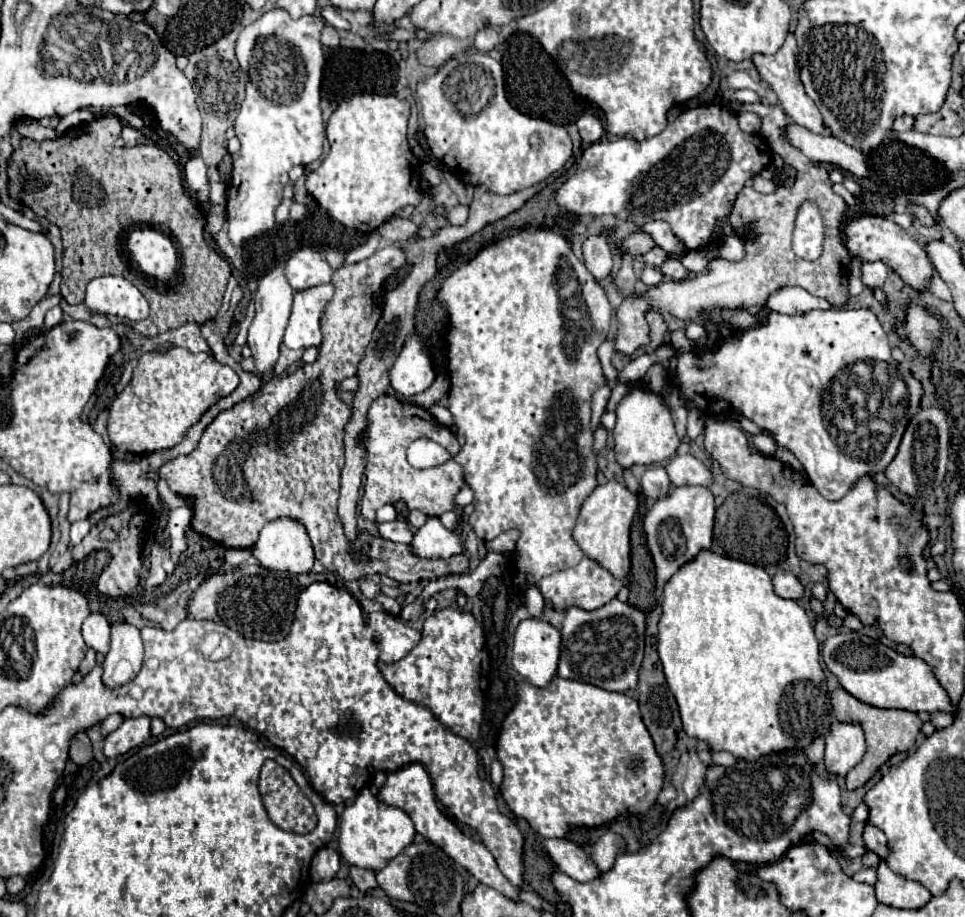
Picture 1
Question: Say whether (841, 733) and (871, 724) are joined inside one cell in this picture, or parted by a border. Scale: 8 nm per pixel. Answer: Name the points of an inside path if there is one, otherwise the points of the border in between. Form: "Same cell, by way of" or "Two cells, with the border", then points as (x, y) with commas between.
Two cells, with the border (834, 720), (843, 723), (854, 723), (860, 725), (862, 730), (864, 730), (866, 753), (862, 761), (857, 766), (854, 766), (845, 777)

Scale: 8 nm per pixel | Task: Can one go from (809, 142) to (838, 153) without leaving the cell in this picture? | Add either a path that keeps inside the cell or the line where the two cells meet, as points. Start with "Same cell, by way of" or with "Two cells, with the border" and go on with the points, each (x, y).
Same cell, by way of (823, 154)

